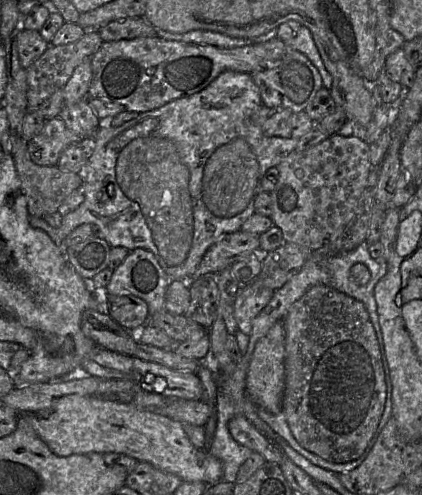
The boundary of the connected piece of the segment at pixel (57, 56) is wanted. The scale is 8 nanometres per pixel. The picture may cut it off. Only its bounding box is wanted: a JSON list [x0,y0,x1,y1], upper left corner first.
[26,30,103,109]

